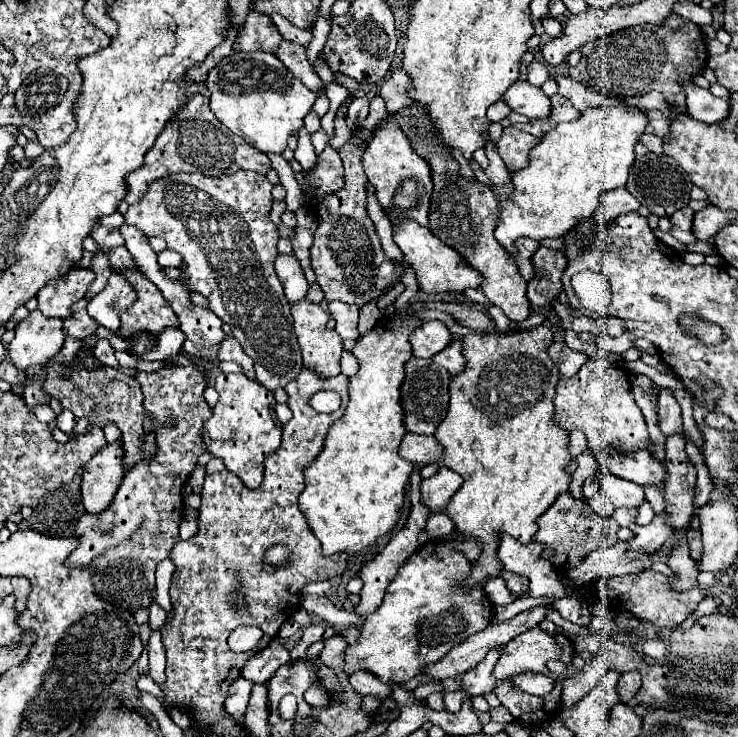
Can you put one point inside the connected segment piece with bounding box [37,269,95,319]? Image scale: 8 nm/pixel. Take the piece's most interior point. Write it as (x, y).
(57, 296)

